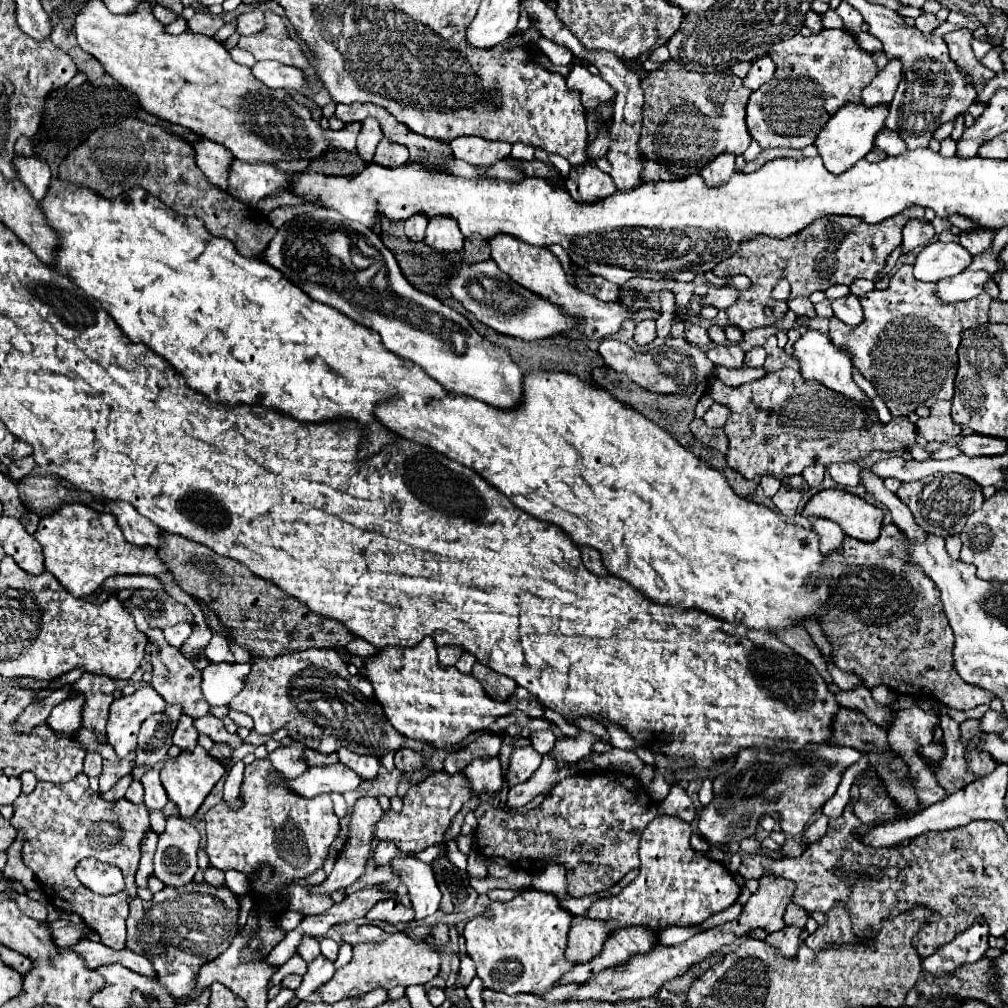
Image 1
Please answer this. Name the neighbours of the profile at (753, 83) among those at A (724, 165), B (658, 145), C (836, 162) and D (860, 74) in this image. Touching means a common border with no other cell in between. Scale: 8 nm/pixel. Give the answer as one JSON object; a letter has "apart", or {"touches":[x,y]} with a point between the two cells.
{"A":"apart","B":{"touches":[746,86]},"C":"apart","D":{"touches":[773,72]}}

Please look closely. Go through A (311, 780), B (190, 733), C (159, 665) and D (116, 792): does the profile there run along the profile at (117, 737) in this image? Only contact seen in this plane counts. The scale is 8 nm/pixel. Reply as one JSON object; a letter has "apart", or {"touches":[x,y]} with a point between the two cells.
{"A":"apart","B":"apart","C":{"touches":[158,693]},"D":"apart"}

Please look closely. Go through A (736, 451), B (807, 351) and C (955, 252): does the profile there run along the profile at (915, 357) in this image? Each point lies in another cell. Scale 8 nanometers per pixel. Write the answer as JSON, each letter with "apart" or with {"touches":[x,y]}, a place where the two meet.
{"A":{"touches":[900,416]},"B":{"touches":[832,342]},"C":{"touches":[920,280]}}

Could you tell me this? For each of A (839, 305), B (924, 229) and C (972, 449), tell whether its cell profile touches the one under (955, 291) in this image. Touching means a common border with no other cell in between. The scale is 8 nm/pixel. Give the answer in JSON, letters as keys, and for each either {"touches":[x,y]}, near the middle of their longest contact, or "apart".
{"A":"apart","B":"apart","C":"apart"}

